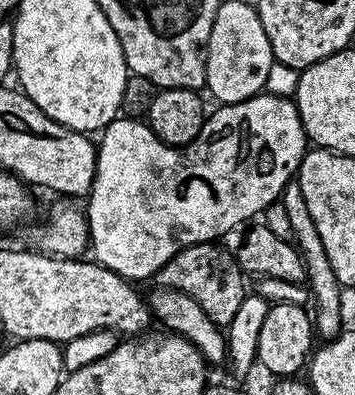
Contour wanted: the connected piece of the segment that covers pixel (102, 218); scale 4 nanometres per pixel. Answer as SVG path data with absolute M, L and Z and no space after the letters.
M260 93L253 95L250 99L243 100L242 103L227 104L218 106L218 111L206 118L203 129L199 129L199 137L191 141L187 146L182 148L172 147L169 143L164 143L155 132L150 129L148 122L140 119L126 119L118 117L112 119L108 125L100 132L99 142L96 144L97 149L97 172L93 178L93 187L87 196L87 218L89 220L89 242L91 244L91 255L96 262L103 264L107 269L111 269L116 275L123 276L130 281L137 279L150 279L156 276L157 271L175 257L185 247L190 247L196 243L212 243L220 240L220 235L228 233L232 227L237 227L240 223L248 221L252 215L260 216L266 207L272 203L278 202L282 198L282 191L289 181L295 178L300 166L301 160L304 159L307 150L307 140L305 130L301 124L301 118L297 112L296 102L292 98L284 95L270 95Z

